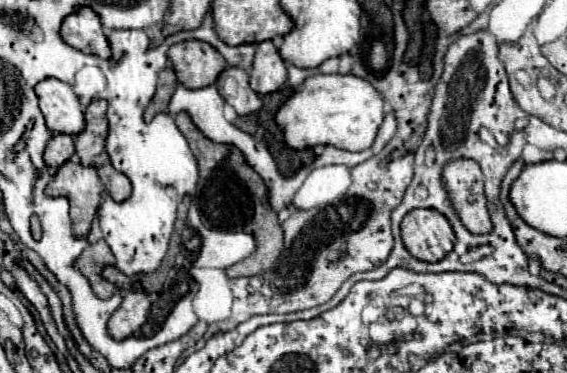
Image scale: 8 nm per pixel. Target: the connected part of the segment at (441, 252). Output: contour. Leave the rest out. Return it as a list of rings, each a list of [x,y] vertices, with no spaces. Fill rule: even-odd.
[[[416,208],[402,220],[402,242],[414,258],[440,262],[454,248],[456,236],[444,214],[434,208]]]

